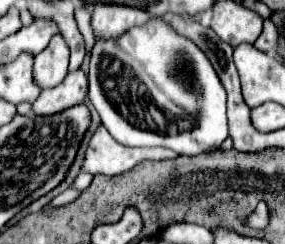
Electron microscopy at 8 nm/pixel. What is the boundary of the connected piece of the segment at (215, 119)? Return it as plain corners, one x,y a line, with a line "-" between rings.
161,18
141,28
131,28
117,42
95,42
89,70
89,100
109,134
125,146
167,146
183,156
217,150
227,138
225,90
207,56
183,36
175,34

